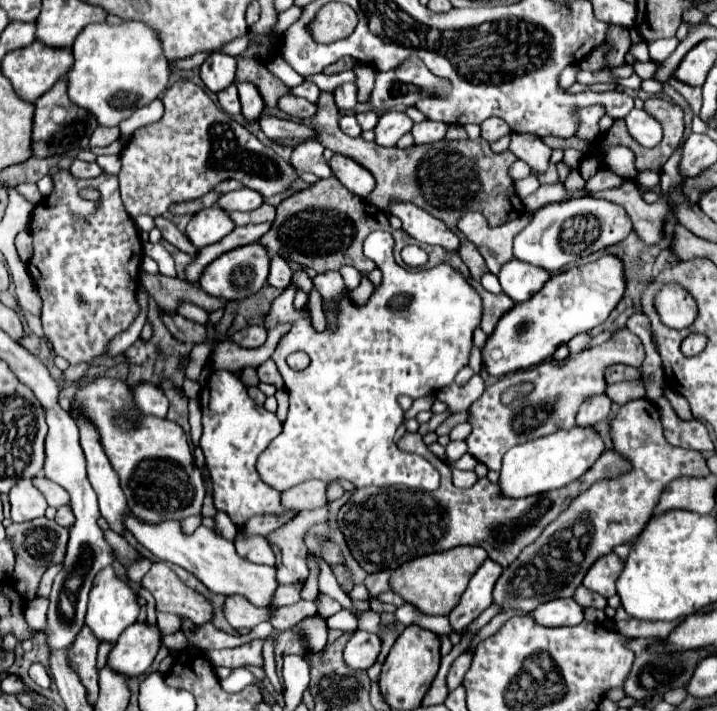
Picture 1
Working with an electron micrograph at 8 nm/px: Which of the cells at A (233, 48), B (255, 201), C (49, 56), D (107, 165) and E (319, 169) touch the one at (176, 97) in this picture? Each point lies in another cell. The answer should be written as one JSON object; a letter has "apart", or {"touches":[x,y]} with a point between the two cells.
{"A":"apart","B":{"touches":[253,190]},"C":"apart","D":{"touches":[120,165]},"E":{"touches":[293,167]}}

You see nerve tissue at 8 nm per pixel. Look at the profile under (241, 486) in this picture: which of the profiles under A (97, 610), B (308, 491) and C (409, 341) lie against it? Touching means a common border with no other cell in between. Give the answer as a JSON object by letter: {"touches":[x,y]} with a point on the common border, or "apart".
{"A":"apart","B":{"touches":[281,502]},"C":{"touches":[257,459]}}

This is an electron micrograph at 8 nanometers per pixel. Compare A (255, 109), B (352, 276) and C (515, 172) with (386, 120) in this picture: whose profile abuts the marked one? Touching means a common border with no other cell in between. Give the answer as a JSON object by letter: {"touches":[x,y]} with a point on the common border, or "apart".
{"A":"apart","B":"apart","C":"apart"}

